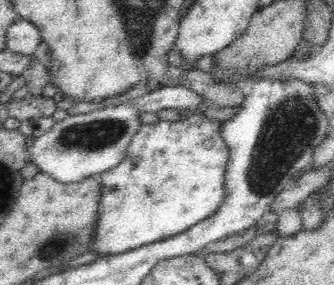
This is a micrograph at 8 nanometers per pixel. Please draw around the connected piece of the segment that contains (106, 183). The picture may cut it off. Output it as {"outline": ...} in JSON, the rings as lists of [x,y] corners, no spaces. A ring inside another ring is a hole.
{"outline":[[[202,109],[192,111],[192,114],[189,116],[177,119],[176,121],[164,121],[160,119],[158,122],[141,124],[137,133],[134,133],[134,136],[131,138],[126,156],[117,165],[99,174],[101,197],[99,197],[99,205],[97,205],[98,221],[97,225],[95,225],[93,243],[91,243],[91,249],[89,249],[89,251],[97,251],[99,256],[122,254],[137,249],[142,245],[149,245],[183,233],[193,227],[193,225],[205,221],[207,217],[211,217],[211,215],[219,209],[219,205],[221,205],[223,199],[225,199],[225,186],[223,186],[223,183],[225,183],[225,167],[227,167],[229,152],[227,144],[225,144],[225,140],[223,140],[223,136],[221,136],[222,121],[212,121],[202,112]]]}

